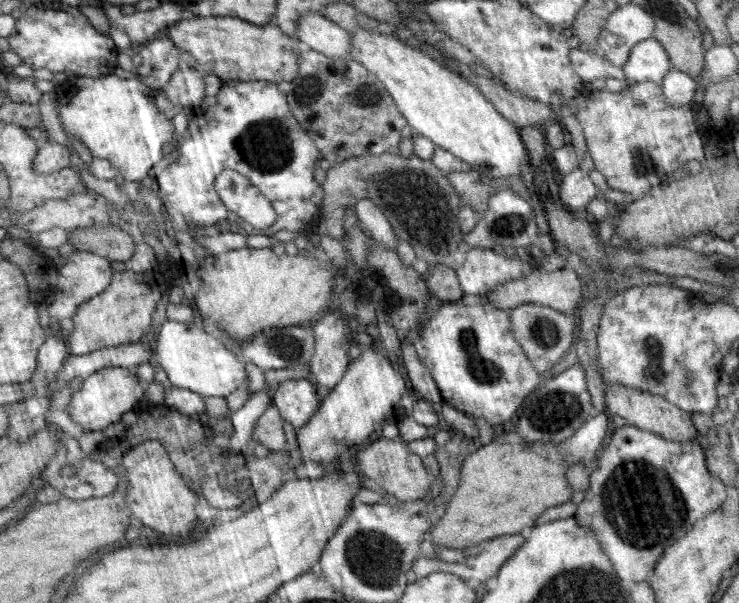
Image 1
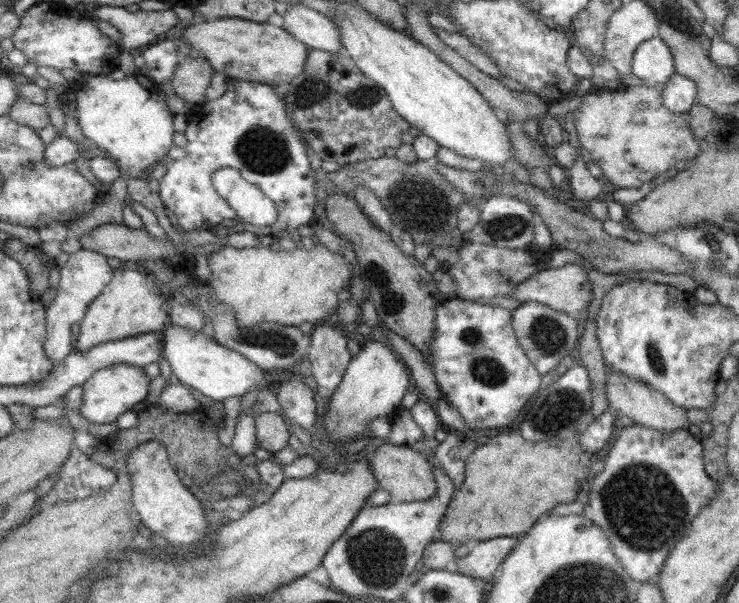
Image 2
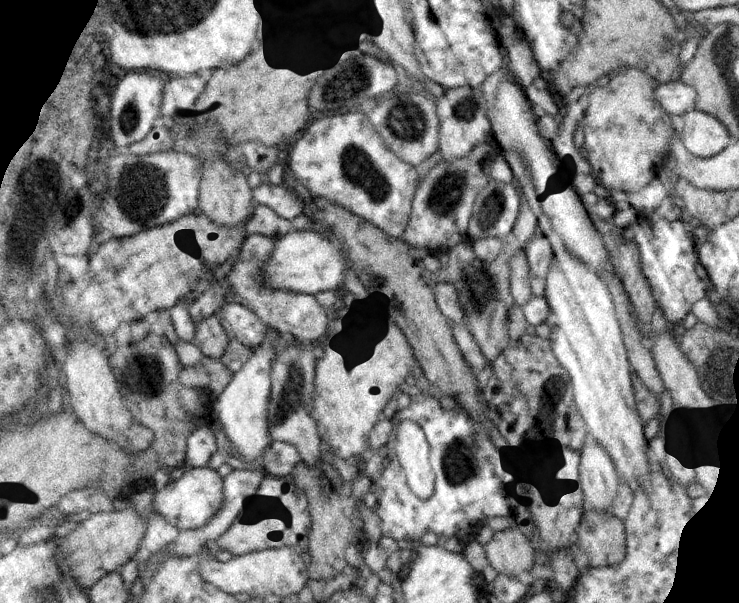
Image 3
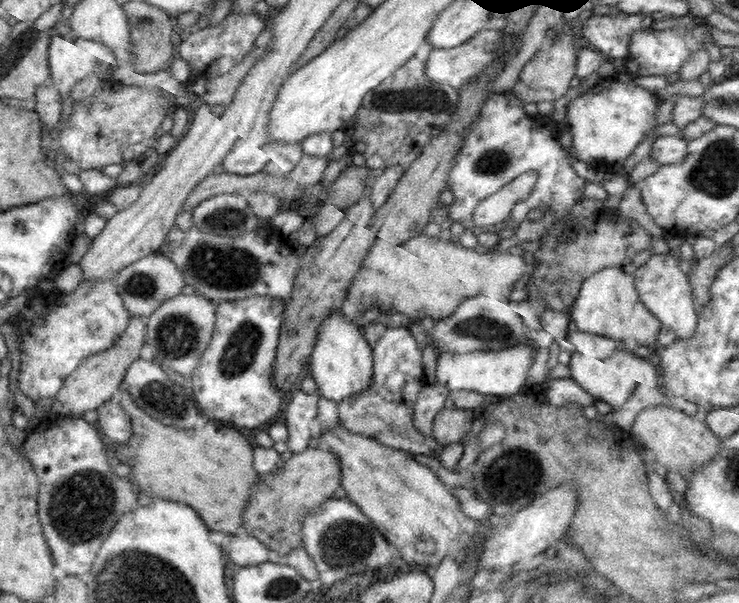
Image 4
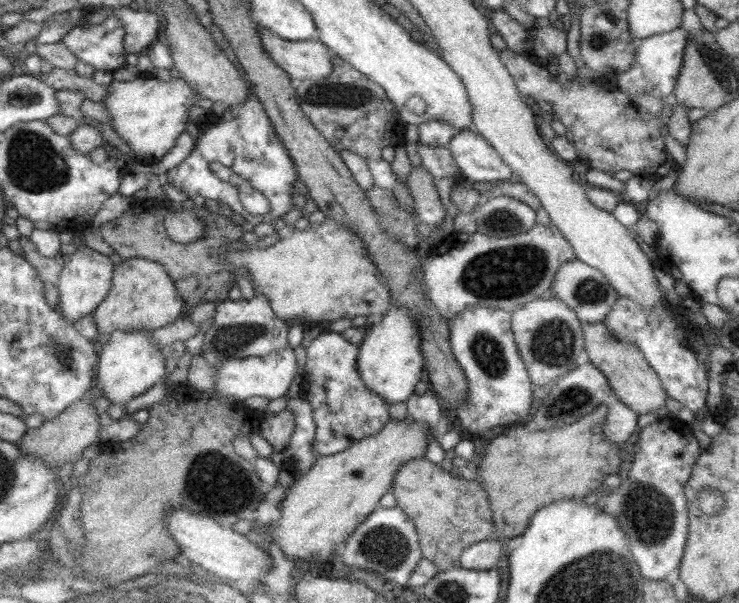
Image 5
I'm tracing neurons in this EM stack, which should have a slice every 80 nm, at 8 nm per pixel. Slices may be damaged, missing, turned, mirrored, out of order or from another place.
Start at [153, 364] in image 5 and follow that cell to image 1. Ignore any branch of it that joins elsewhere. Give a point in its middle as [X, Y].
[109, 392]

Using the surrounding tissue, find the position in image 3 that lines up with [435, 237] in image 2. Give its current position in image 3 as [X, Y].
[454, 267]

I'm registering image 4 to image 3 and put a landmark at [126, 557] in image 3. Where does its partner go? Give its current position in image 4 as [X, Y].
[690, 417]

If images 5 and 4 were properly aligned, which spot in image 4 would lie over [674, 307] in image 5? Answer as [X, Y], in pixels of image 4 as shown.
[54, 302]

